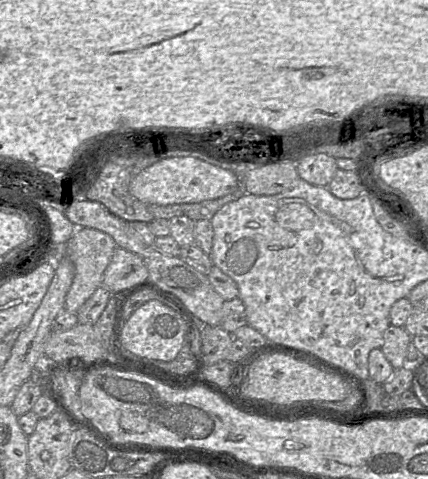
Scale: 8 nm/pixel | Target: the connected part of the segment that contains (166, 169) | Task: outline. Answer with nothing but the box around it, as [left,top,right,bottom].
[129,157,238,205]

